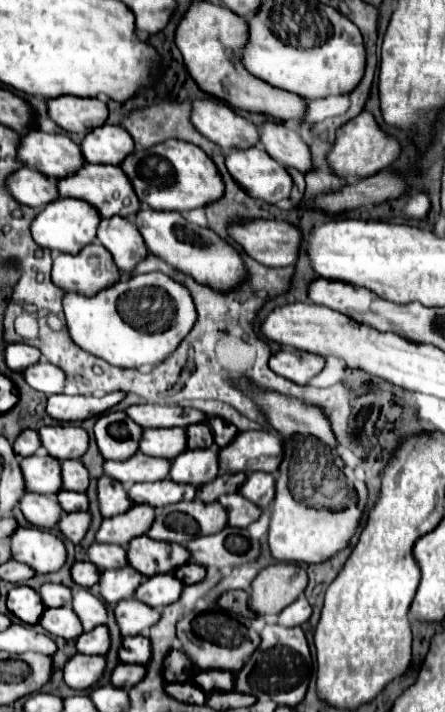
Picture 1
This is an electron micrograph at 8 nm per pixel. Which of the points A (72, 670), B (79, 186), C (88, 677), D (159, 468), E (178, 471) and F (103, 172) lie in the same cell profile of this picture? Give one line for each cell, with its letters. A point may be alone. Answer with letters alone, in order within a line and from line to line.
A C
B F
D
E

